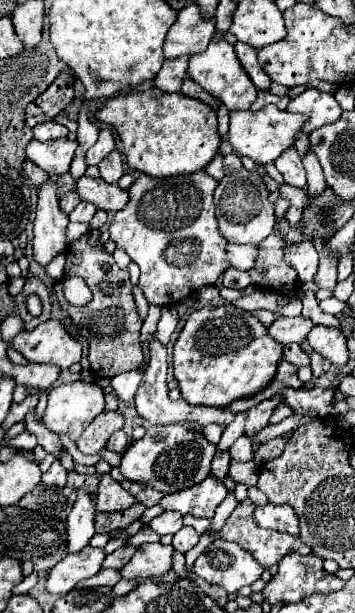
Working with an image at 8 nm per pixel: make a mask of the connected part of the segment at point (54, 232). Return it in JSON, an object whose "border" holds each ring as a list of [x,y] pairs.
{"border":[[[50,180],[38,190],[38,210],[34,220],[34,260],[48,266],[52,258],[66,252],[68,216],[58,206],[56,186]]]}

